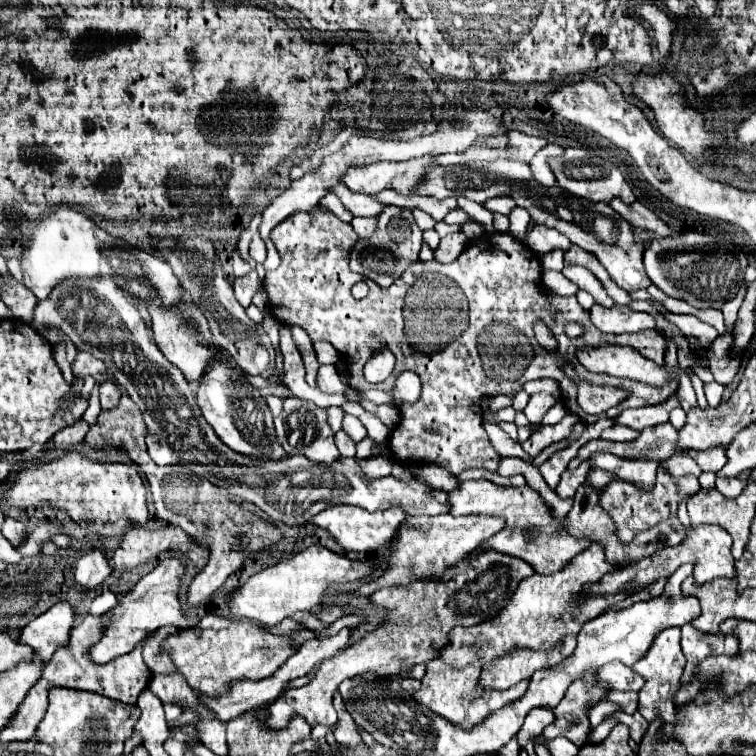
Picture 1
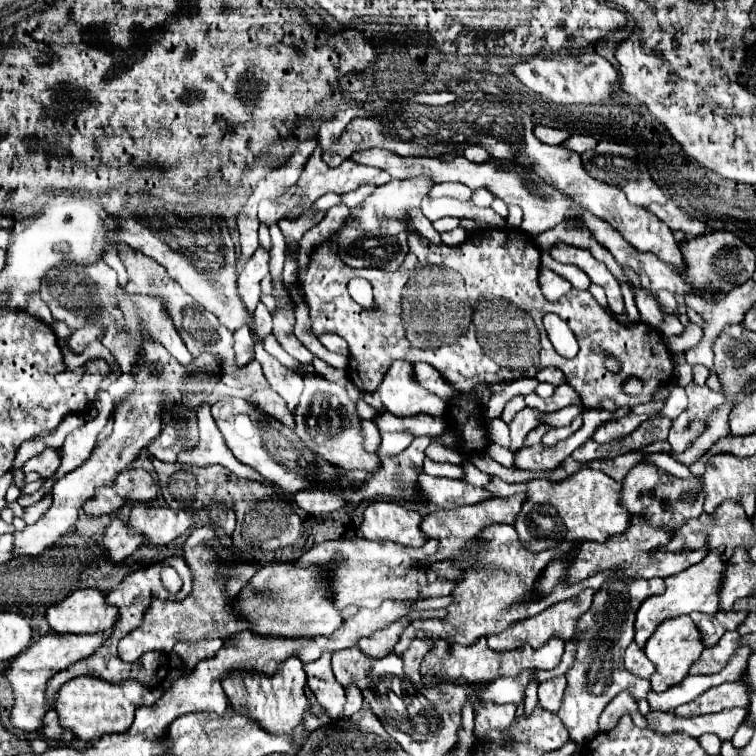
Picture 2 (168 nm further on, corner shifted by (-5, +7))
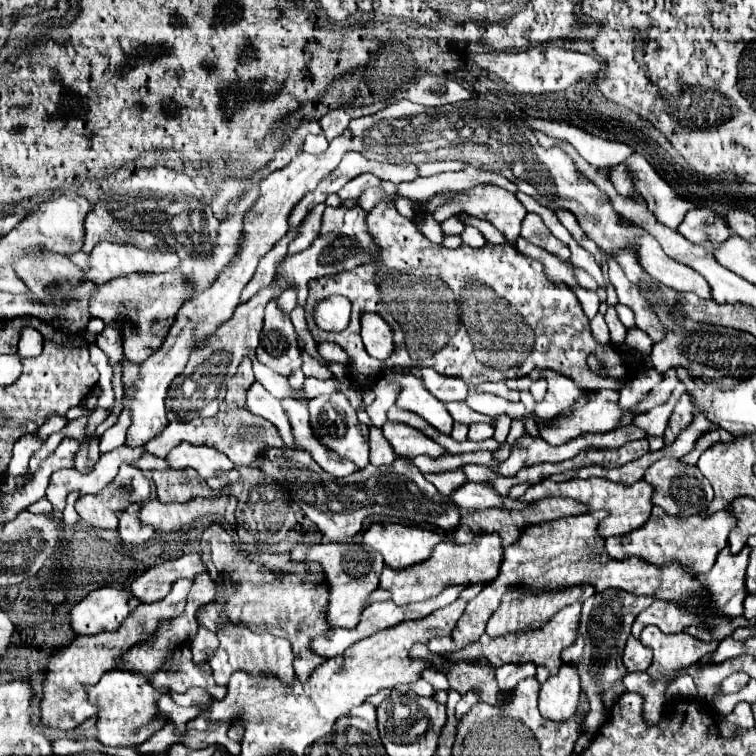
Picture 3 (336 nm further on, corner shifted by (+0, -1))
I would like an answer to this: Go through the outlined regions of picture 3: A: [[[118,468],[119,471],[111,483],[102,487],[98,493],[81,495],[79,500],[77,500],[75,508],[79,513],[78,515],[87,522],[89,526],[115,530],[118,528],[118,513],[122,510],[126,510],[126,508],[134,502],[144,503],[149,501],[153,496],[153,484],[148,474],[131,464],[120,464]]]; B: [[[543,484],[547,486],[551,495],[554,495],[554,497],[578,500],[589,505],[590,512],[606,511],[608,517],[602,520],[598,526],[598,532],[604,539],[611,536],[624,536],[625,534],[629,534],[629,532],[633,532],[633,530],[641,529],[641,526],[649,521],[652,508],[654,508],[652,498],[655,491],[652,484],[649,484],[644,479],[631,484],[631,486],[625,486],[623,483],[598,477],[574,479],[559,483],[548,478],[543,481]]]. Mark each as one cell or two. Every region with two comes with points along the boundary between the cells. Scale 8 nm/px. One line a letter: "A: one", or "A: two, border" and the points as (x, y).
A: one
B: one

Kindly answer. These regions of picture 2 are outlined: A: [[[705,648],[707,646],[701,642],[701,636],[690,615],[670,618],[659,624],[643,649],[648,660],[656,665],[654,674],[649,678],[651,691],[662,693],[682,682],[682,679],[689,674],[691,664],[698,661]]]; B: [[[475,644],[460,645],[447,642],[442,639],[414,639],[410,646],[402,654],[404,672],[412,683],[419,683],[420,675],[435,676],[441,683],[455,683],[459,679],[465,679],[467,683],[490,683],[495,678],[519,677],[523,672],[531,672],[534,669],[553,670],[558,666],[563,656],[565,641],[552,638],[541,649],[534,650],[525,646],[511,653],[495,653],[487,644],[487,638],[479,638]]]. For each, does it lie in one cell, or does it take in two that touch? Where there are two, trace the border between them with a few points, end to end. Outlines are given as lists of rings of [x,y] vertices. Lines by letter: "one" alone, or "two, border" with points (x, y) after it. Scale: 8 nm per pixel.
A: one
B: two, border (434, 639), (432, 646), (422, 656), (423, 659), (419, 667), (421, 673)

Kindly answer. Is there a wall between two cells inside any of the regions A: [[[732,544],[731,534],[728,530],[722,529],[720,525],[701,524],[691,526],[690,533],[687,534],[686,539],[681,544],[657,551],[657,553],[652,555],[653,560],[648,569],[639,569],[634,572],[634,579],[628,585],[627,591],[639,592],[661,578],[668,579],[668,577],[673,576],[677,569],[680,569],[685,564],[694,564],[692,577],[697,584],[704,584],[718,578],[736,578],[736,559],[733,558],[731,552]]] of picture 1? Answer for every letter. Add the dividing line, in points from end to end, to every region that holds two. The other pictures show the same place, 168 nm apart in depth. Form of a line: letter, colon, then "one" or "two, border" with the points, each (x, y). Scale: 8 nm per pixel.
A: one

